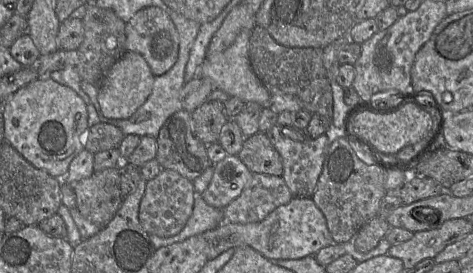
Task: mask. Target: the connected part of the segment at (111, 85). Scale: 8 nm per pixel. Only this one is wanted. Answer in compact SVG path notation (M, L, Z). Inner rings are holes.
M126 51L104 76L98 87L98 103L108 119L127 119L143 105L152 92L155 76L144 58L137 52Z

